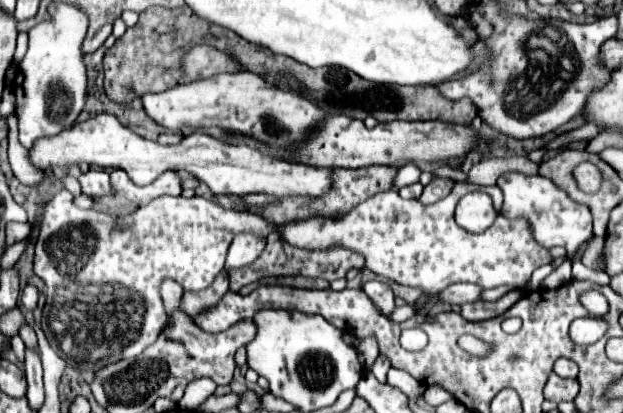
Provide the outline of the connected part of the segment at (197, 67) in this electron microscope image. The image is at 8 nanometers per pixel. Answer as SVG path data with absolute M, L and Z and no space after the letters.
M203 44L203 46L195 46L183 58L183 70L185 70L185 76L183 76L181 84L187 84L193 80L211 78L221 72L239 72L241 66L227 54L219 52L217 48Z

